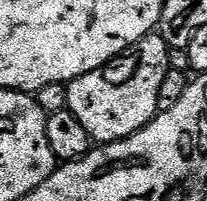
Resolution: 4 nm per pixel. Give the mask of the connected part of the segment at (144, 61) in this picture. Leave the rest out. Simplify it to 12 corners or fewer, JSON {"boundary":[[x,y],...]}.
{"boundary":[[153,31],[68,82],[93,142],[133,137],[158,112],[168,44]]}

